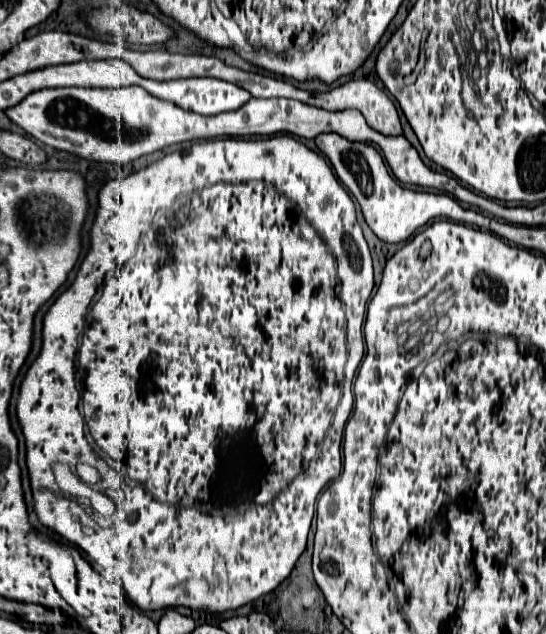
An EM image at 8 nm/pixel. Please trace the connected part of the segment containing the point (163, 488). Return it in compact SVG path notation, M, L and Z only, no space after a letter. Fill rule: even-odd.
M281 134L281 136L273 136L271 140L235 140L233 137L246 137L246 136L219 136L223 140L215 140L218 138L201 138L207 142L197 142L197 140L187 140L192 142L191 148L185 150L185 152L173 152L173 154L167 154L165 158L129 174L129 176L121 176L121 178L115 178L115 180L109 180L97 194L97 212L95 212L95 220L93 220L93 226L91 226L91 232L89 232L89 252L87 256L83 258L81 266L79 266L79 272L77 272L77 278L73 280L73 284L53 302L53 306L47 310L45 318L43 318L43 346L41 346L41 352L35 360L39 360L39 368L37 366L31 366L21 382L21 388L19 388L19 398L17 398L17 420L21 424L21 430L23 430L23 436L25 436L25 446L27 446L27 456L25 456L25 462L27 462L27 470L29 470L29 480L31 480L31 492L33 492L33 512L37 516L37 520L51 528L53 532L57 532L59 536L63 536L65 540L69 540L71 544L75 544L77 548L83 550L84 556L82 556L86 562L89 562L89 566L107 580L111 584L119 584L121 588L125 586L125 594L129 596L129 600L139 606L141 610L165 610L165 608L175 608L175 606L185 606L185 608L191 608L191 610L197 610L197 612L209 612L209 614L221 614L221 612L227 612L227 610L235 610L239 606L245 606L247 602L253 602L269 592L273 592L293 570L295 562L299 560L299 556L303 554L305 546L307 546L307 534L309 534L309 528L311 528L311 520L313 520L313 514L315 514L315 502L317 502L317 496L319 492L323 490L323 486L327 486L331 480L335 480L341 474L341 446L344 435L344 429L349 419L349 414L353 410L353 392L352 385L353 380L358 371L361 358L363 358L363 350L365 350L365 340L363 340L363 320L365 320L365 310L367 310L367 302L369 302L369 296L371 296L371 290L375 285L374 282L374 270L371 254L369 254L369 248L367 248L367 242L363 238L363 232L361 232L361 226L357 222L357 216L355 216L355 204L351 202L351 196L347 194L347 190L339 184L339 180L335 178L331 166L327 164L327 160L323 156L319 156L317 152L309 150L303 142L295 140L293 136L287 136L287 134ZM251 180L261 180L265 184L241 184L241 182L251 182ZM163 206L171 206L167 208L167 212L159 212L159 208ZM75 358L77 358L77 384L81 380L81 388L83 388L83 416L87 420L87 428L91 432L91 438L94 443L99 446L99 449L109 456L114 461L123 462L127 466L127 472L129 472L129 478L135 480L137 484L143 486L143 490L147 492L149 496L149 502L145 504L143 500L143 506L133 510L131 506L131 512L127 512L127 520L129 522L121 522L119 514L113 518L115 526L108 528L112 525L112 515L109 516L108 526L99 526L91 516L87 516L87 512L77 504L75 498L71 498L69 494L63 496L63 492L59 490L57 482L55 482L55 476L51 472L51 464L53 462L67 462L71 466L71 470L75 472L75 464L79 462L103 462L93 450L91 446L87 444L85 440L85 420L79 412L79 392L75 388ZM125 560L133 560L135 566L125 566Z

